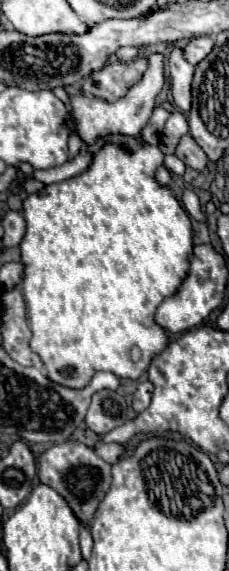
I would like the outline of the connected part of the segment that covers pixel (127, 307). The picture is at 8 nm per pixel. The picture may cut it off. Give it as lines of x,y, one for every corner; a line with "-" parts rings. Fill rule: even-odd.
106,142
98,152
92,154
92,164
84,172
80,172
64,182
48,184
24,200
26,236
20,244
22,266
24,266
20,288
22,288
22,296
26,300
28,324
32,330
30,346
32,346
32,350
36,350
36,354
40,354
40,358
46,366
48,378
52,378
54,382
60,382
60,384
72,386
72,388
80,388
80,386
86,386
90,382
92,374
98,370
114,372
118,378
136,380
148,368
152,356
160,354
168,344
168,334
154,322
154,312
166,296
176,292
182,278
186,276
194,244
192,244
192,226
190,226
188,212
180,206
180,202
176,200
172,190
168,186
162,186
154,176
156,168
162,164
162,160
164,160
164,154
160,152
158,146
142,146
142,148
132,150
126,146

